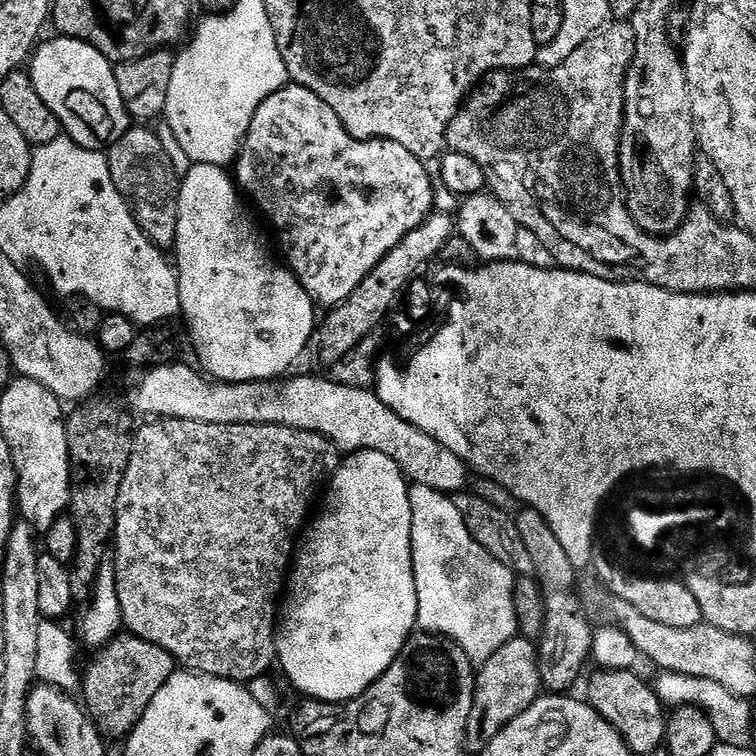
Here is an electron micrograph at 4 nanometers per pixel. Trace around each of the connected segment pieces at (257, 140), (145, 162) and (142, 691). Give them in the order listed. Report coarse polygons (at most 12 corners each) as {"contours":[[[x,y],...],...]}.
{"contours":[[[291,82],[234,161],[324,310],[434,212],[398,142]],[[151,127],[107,149],[134,222],[176,247],[181,177]],[[119,635],[82,672],[105,741],[131,736],[177,671],[165,648]]]}

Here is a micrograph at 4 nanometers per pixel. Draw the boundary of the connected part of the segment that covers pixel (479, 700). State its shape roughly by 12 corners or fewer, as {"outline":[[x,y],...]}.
{"outline":[[506,642],[474,676],[469,725],[493,740],[542,695],[537,645]]}

